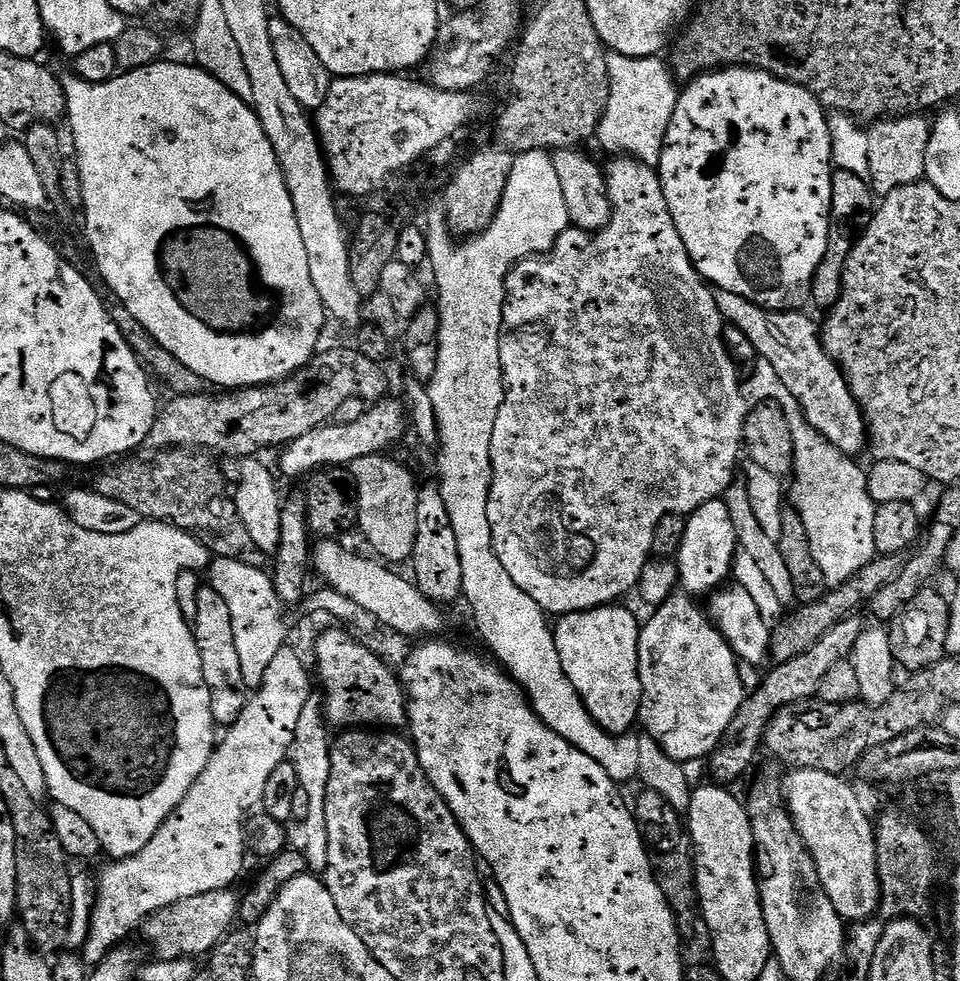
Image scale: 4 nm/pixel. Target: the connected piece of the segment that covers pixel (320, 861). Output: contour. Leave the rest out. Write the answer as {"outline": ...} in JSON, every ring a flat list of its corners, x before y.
{"outline":[[312,694,306,704,302,706,302,714,298,717,298,730,294,730,294,742,290,753,294,770,298,770,300,788,306,790,306,794,310,794,310,811,307,818,302,822,302,828,304,828,302,851,308,863,308,872,312,874,323,874,327,870,328,855,330,854,330,838,326,830,326,790,330,786,330,758,332,757,333,737,328,736,328,732,330,733,330,725,324,714,323,699,319,695]]}

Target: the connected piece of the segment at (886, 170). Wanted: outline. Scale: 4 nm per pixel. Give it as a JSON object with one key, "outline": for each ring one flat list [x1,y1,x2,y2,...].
{"outline":[[923,115,893,116,875,121,867,129,868,141,870,142,870,170,867,179,870,181,872,191,877,197,888,196,894,190,898,190,907,184,918,184,925,179,926,170,926,146,930,146,930,134,932,124,923,120]]}

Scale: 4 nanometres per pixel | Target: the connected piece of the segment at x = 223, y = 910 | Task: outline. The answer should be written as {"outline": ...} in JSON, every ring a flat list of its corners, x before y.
{"outline":[[232,890,223,892,211,892,210,894,198,894,194,898,182,898,182,902,174,902,172,906,166,906,148,917,142,925,144,940,156,951,155,955,161,960,178,960,181,958,204,958,212,949,233,931,240,911,240,896]]}

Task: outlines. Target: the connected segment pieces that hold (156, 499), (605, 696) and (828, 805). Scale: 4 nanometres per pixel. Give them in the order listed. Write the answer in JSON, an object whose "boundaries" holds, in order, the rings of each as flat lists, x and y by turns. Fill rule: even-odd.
{"boundaries":[[[166,448,162,452,149,451,147,455,132,458,137,460,120,458,105,463,90,481,92,491,130,506,141,521,157,520,181,528,196,537,213,557,234,558,255,568,265,567,266,553,254,546,254,538,243,526,233,497,224,493,224,476,211,455,190,448]],[[605,606,589,612,567,612,554,624,556,649,562,658,566,678,584,699,592,721,604,732,628,734,637,727,642,702,642,682,638,670,638,642,641,621,628,608]],[[797,768,786,780,786,807,816,864,820,885,845,922,870,920,880,907,880,875,876,857,876,829,856,792,843,775,813,768]]]}

